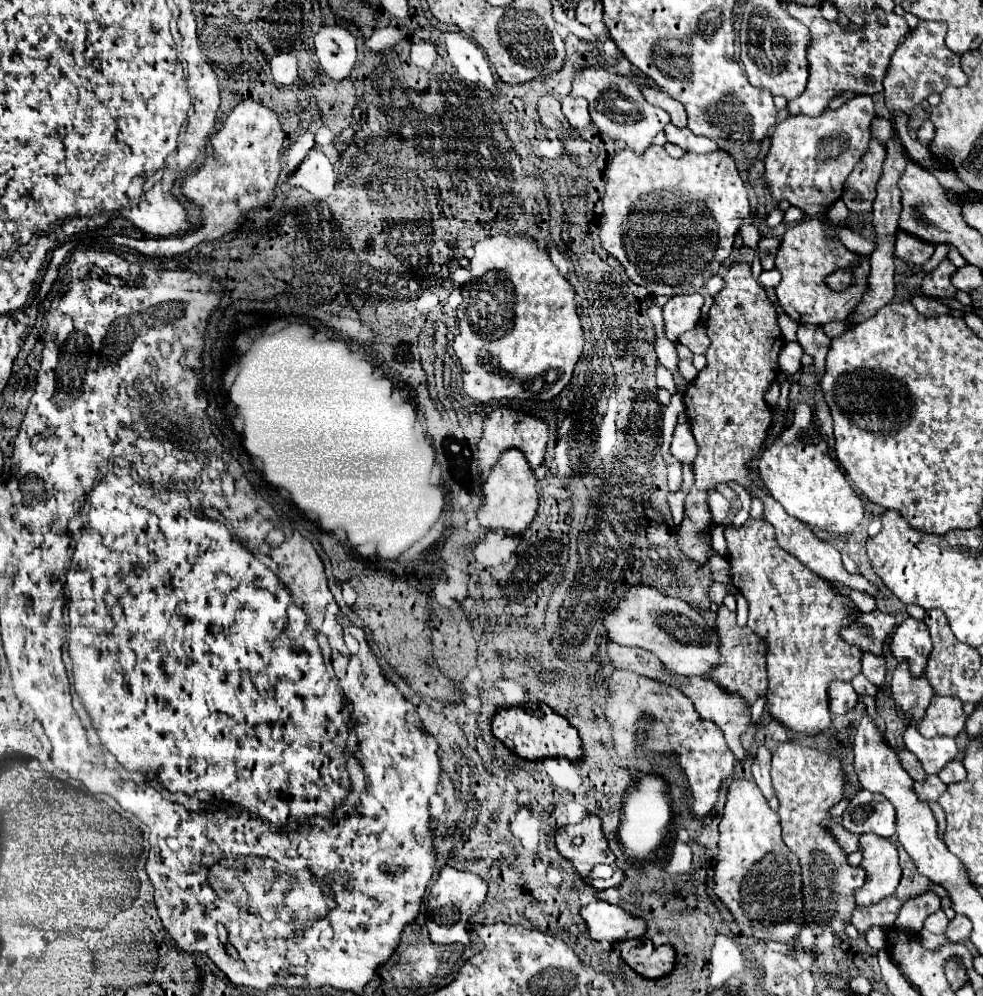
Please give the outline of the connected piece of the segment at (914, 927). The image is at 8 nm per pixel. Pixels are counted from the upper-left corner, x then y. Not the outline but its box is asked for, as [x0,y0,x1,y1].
[896,892,940,934]

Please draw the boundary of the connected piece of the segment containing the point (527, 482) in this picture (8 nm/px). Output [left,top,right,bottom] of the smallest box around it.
[476,450,538,536]

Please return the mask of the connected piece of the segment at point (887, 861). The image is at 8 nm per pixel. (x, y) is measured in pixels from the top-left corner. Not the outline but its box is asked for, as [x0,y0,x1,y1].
[856,834,902,906]

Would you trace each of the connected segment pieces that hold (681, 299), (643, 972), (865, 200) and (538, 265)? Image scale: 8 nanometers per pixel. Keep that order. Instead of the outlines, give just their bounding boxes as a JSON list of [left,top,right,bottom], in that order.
[[664,294,704,340],[614,938,676,978],[842,138,886,216],[454,234,584,402]]

